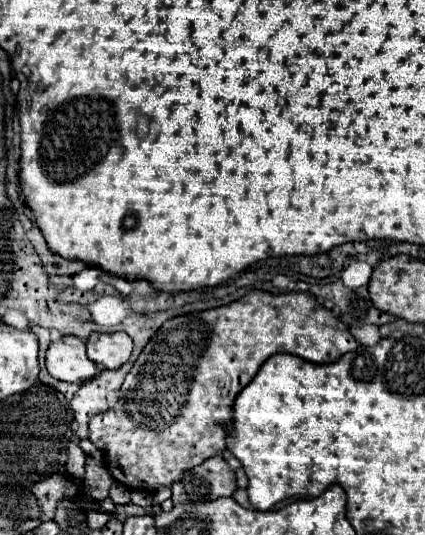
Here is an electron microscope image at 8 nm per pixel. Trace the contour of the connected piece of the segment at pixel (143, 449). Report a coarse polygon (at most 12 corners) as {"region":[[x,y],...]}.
{"region":[[251,291],[149,339],[89,439],[155,491],[225,449],[275,353],[333,363],[351,329]]}

